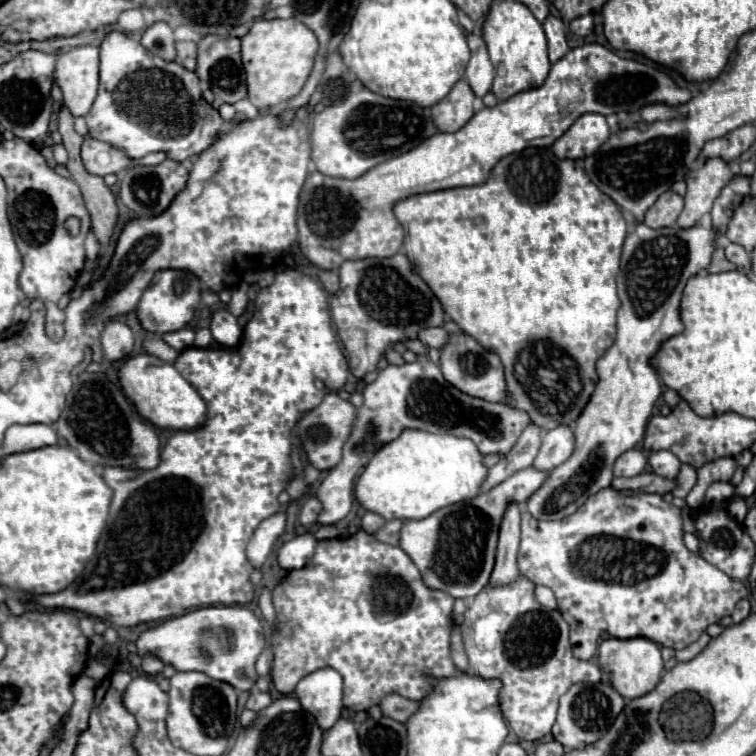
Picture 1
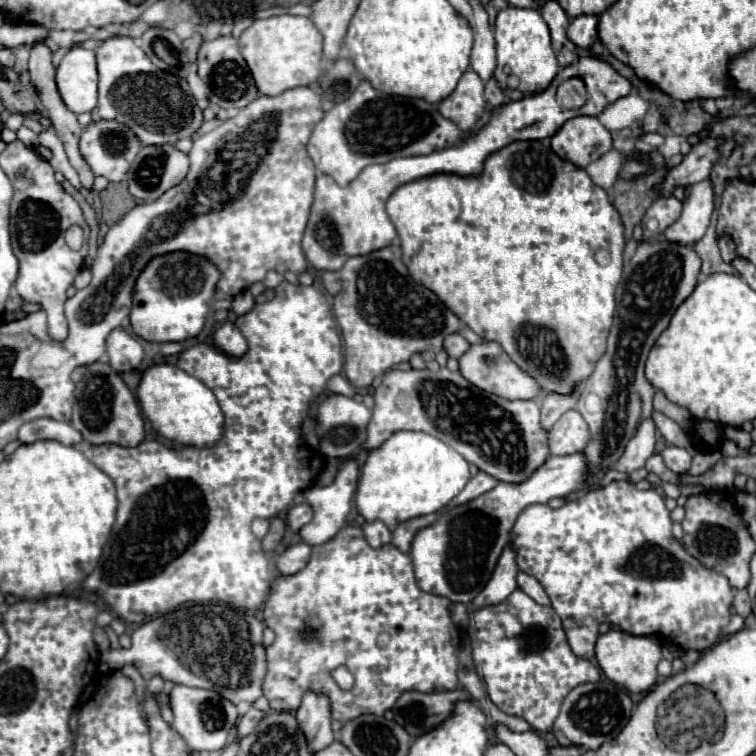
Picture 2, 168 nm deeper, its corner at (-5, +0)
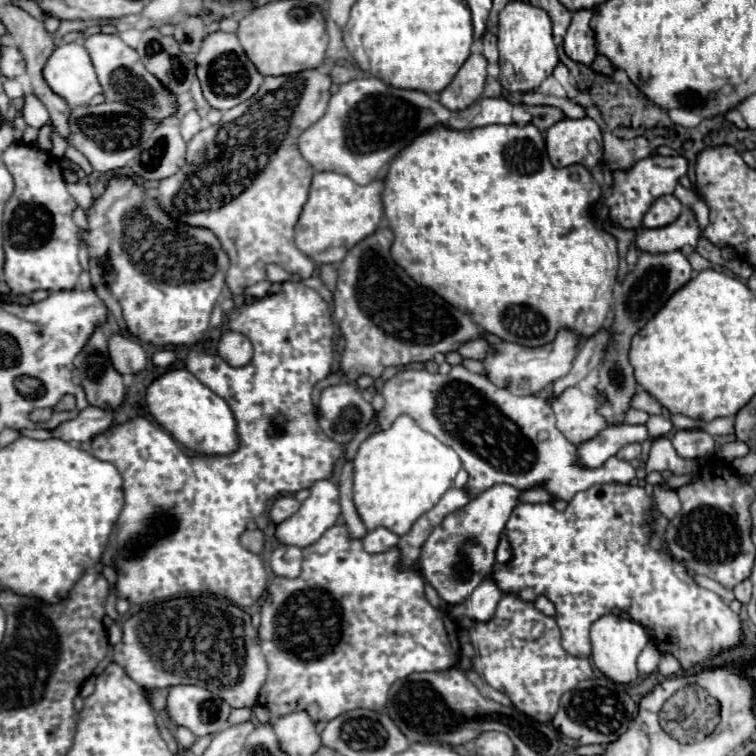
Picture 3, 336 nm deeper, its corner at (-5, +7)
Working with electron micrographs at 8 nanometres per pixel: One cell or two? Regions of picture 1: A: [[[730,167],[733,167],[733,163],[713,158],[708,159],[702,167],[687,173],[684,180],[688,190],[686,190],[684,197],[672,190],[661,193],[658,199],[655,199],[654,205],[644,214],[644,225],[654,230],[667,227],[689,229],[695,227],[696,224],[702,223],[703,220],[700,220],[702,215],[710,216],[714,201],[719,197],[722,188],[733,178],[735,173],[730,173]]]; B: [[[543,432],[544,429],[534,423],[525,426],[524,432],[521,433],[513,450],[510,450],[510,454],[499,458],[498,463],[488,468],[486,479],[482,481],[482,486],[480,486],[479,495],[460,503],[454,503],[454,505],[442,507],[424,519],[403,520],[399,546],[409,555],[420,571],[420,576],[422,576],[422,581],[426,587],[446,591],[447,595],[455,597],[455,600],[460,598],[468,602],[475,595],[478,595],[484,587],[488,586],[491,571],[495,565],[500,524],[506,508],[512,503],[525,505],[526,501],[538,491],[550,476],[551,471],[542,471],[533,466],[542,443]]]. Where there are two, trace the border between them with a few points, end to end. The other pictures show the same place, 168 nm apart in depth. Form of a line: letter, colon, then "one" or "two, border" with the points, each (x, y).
A: two, border (683, 197), (683, 207), (675, 219), (676, 226)
B: two, border (532, 466), (521, 468), (494, 486), (480, 492)

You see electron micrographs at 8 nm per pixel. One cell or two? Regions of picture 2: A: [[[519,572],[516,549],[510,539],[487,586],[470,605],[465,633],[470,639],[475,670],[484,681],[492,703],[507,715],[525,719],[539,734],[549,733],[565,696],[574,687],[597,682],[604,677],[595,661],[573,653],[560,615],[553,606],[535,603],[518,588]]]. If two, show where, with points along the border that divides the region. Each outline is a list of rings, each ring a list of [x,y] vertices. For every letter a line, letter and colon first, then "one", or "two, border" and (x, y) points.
A: two, border (517, 588), (499, 602), (470, 609)

